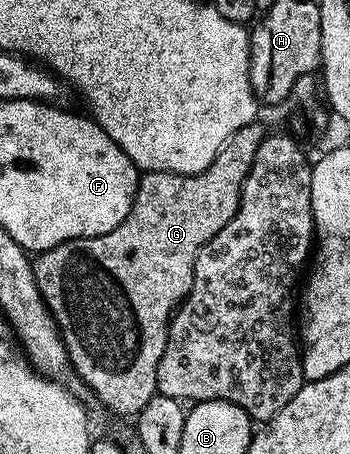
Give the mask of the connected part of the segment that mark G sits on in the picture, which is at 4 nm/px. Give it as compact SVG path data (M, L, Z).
M260 125L240 127L203 173L143 172L138 194L120 227L104 235L60 243L54 249L37 254L33 262L34 278L62 332L73 372L78 372L99 399L122 417L137 418L148 399L158 392L158 368L168 339L170 319L190 293L200 251L230 222L232 215L236 215L242 184L264 136Z

